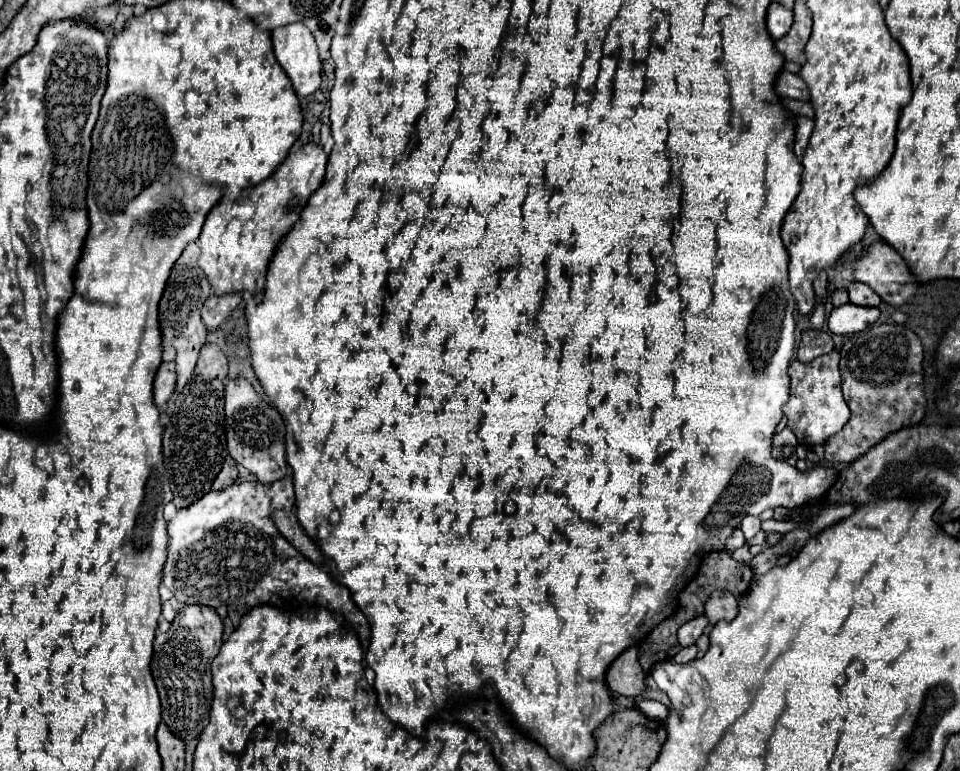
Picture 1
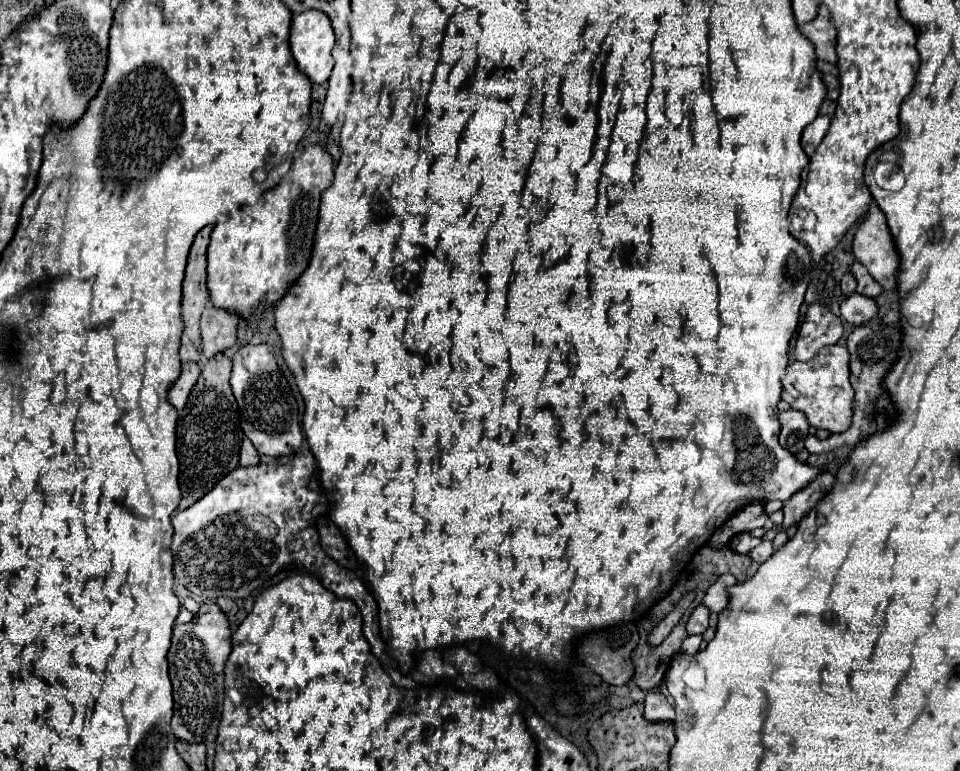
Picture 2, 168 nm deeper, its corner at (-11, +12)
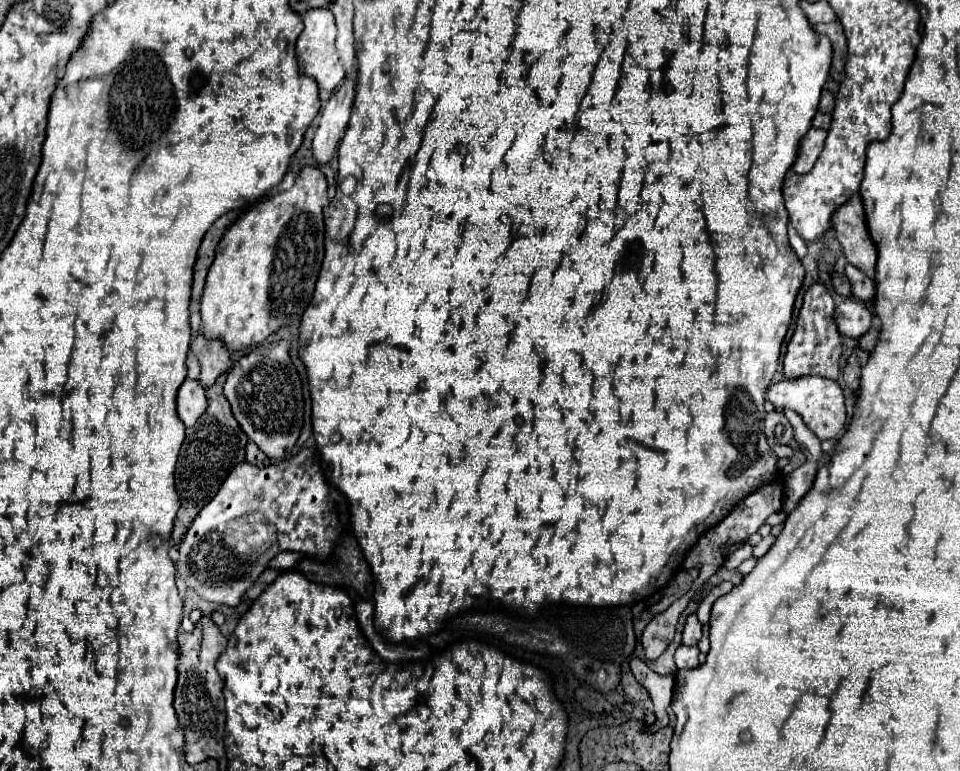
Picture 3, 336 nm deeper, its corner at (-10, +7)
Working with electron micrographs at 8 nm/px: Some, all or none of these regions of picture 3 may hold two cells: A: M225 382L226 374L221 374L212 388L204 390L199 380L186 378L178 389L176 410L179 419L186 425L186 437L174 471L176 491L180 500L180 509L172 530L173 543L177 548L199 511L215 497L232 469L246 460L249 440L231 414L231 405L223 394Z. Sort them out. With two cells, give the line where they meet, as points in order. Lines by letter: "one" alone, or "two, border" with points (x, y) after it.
A: two, border (206, 390), (206, 410), (196, 423), (186, 428)

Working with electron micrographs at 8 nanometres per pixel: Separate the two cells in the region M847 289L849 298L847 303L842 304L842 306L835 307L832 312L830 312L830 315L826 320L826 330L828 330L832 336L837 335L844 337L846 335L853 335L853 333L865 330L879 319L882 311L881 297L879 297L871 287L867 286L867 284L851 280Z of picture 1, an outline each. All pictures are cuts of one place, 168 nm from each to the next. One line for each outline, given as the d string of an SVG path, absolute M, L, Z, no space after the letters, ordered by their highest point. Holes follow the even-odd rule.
M851 280L847 287L848 289L848 302L857 306L864 307L881 307L881 297L863 282Z
M848 302L835 307L826 320L826 330L832 336L844 337L865 330L879 319L881 307L857 306Z

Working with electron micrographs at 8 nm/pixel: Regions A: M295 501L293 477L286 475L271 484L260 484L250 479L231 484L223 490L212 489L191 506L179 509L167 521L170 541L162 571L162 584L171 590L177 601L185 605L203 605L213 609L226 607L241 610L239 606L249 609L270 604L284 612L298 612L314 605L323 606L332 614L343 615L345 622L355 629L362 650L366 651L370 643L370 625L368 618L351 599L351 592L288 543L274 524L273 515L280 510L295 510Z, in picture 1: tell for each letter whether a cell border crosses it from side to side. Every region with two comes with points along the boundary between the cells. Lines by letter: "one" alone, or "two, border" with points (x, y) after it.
A: one

